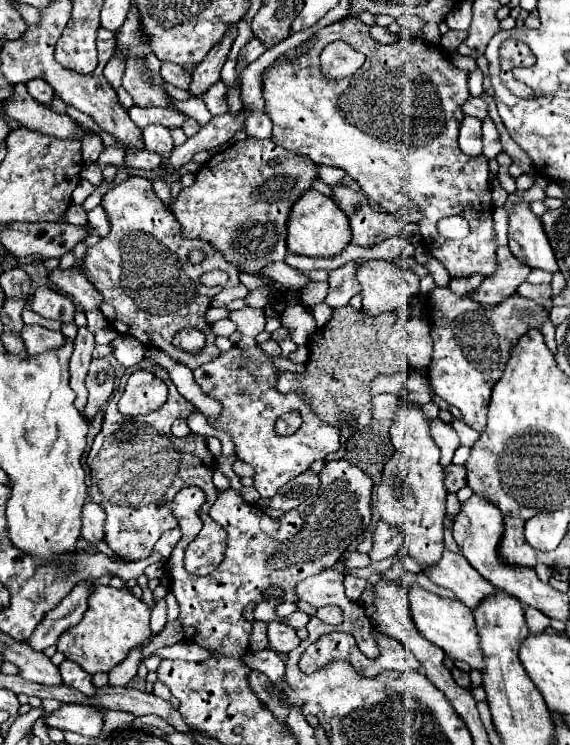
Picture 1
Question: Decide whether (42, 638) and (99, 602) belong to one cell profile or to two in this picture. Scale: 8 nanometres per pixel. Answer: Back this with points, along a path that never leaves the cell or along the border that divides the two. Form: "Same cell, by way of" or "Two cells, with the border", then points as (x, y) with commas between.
Two cells, with the border (57, 645), (62, 634), (65, 634), (71, 627), (76, 626), (76, 624), (79, 624), (84, 619), (84, 614), (89, 606), (88, 600), (95, 587)

